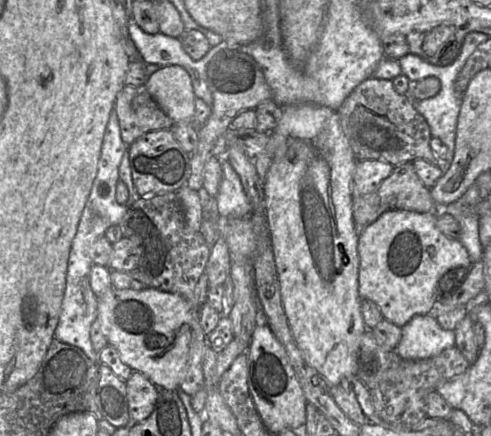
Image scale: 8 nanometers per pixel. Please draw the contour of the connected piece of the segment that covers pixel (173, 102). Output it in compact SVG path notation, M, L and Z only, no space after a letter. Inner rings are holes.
M166 65L150 75L145 83L146 89L165 114L174 122L193 121L195 95L189 73L179 65Z

